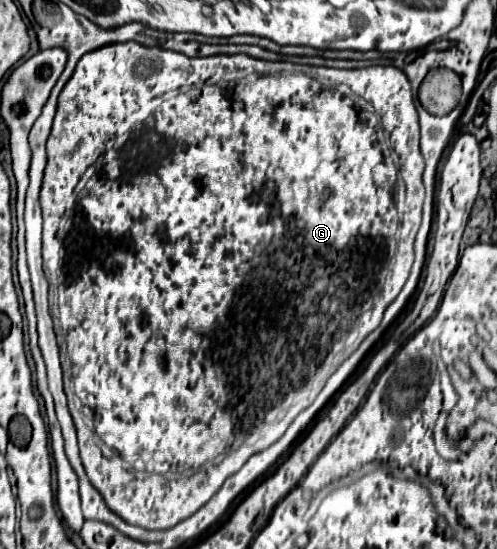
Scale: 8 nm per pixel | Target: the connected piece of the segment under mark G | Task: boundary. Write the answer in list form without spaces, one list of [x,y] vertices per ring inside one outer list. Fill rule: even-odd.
[[[121,42],[121,44],[111,44],[111,46],[103,46],[103,48],[99,48],[99,50],[93,50],[93,52],[89,52],[89,54],[85,54],[85,56],[83,56],[83,58],[81,58],[81,60],[79,60],[79,64],[77,64],[77,68],[75,68],[75,72],[73,72],[73,76],[71,76],[71,78],[69,78],[69,82],[67,82],[67,84],[65,84],[65,88],[63,88],[63,92],[61,92],[61,94],[59,94],[59,104],[57,104],[57,114],[55,114],[55,120],[53,120],[53,128],[51,128],[51,136],[49,136],[49,140],[47,140],[47,158],[49,158],[49,160],[47,160],[47,168],[45,168],[45,178],[43,178],[43,186],[41,186],[41,208],[43,208],[43,266],[45,266],[45,276],[47,276],[47,280],[49,280],[49,288],[51,288],[51,290],[49,290],[49,310],[50,310],[50,313],[51,313],[51,316],[52,316],[52,320],[53,320],[53,324],[54,324],[54,331],[55,331],[55,334],[56,334],[56,338],[57,338],[57,342],[58,342],[58,345],[59,345],[59,353],[60,353],[60,362],[61,362],[61,366],[62,366],[62,370],[63,370],[63,387],[64,387],[64,392],[65,392],[65,394],[67,394],[67,400],[69,400],[69,410],[71,410],[71,416],[73,416],[73,420],[75,420],[75,426],[77,426],[77,436],[79,436],[79,450],[81,450],[81,460],[83,460],[83,466],[85,466],[85,472],[87,472],[87,476],[89,476],[89,482],[91,482],[91,484],[93,484],[93,486],[95,486],[95,488],[97,488],[97,492],[99,492],[99,494],[101,494],[101,496],[103,496],[103,500],[105,500],[105,504],[107,504],[107,508],[109,508],[109,510],[111,510],[111,512],[115,512],[115,514],[117,514],[117,516],[119,516],[119,518],[121,518],[121,520],[125,520],[125,522],[127,522],[127,524],[133,524],[133,526],[141,526],[141,528],[145,528],[145,530],[169,530],[169,528],[173,528],[173,526],[175,526],[175,524],[179,524],[179,522],[181,522],[181,520],[185,520],[185,518],[189,518],[189,516],[193,516],[193,514],[195,514],[195,512],[197,512],[197,510],[199,510],[199,508],[201,508],[201,506],[203,506],[203,504],[207,504],[207,502],[209,502],[209,498],[211,498],[211,496],[213,496],[213,494],[215,494],[215,492],[217,492],[217,490],[219,490],[219,488],[221,488],[221,486],[223,486],[223,482],[225,482],[225,480],[227,480],[227,478],[229,478],[229,476],[231,476],[231,474],[235,474],[235,472],[237,472],[237,470],[241,470],[241,466],[243,466],[243,464],[245,464],[245,462],[247,462],[247,460],[249,460],[249,458],[251,458],[251,456],[253,456],[253,454],[257,454],[257,452],[263,452],[263,450],[265,450],[265,448],[269,448],[269,446],[271,446],[271,444],[273,444],[273,442],[277,442],[277,438],[279,438],[279,436],[283,436],[283,434],[285,434],[285,430],[287,430],[287,428],[289,428],[289,424],[291,424],[291,422],[293,422],[293,420],[295,420],[295,416],[297,416],[297,414],[299,414],[299,412],[301,412],[301,410],[305,410],[305,408],[307,408],[307,406],[309,406],[309,404],[311,404],[311,402],[313,402],[313,400],[315,400],[315,396],[317,396],[317,394],[319,394],[319,390],[321,390],[321,388],[323,388],[323,386],[325,386],[325,382],[327,382],[327,378],[329,378],[329,376],[331,376],[331,374],[333,374],[333,372],[335,372],[335,370],[337,370],[337,368],[339,368],[339,366],[341,366],[341,362],[343,362],[343,360],[347,360],[347,358],[349,358],[349,356],[347,356],[347,354],[349,354],[349,352],[351,352],[351,350],[355,350],[355,344],[357,344],[357,342],[361,342],[361,338],[363,338],[363,336],[367,336],[367,334],[369,334],[369,332],[371,332],[371,330],[373,330],[373,328],[375,328],[375,326],[379,326],[379,322],[381,322],[381,318],[383,318],[383,310],[385,310],[385,308],[387,308],[387,306],[389,306],[389,304],[391,304],[391,302],[393,302],[393,298],[395,298],[395,296],[397,296],[397,294],[399,294],[399,290],[401,290],[401,288],[403,288],[403,282],[407,282],[407,276],[409,276],[409,268],[411,268],[411,264],[413,264],[413,240],[415,240],[415,234],[417,234],[417,230],[419,230],[419,224],[421,224],[421,220],[422,220],[422,215],[421,215],[421,206],[423,206],[423,198],[425,198],[425,188],[423,188],[423,180],[421,180],[421,176],[423,176],[423,168],[425,168],[425,162],[423,162],[423,156],[421,156],[421,152],[420,152],[420,146],[419,146],[419,141],[420,141],[420,127],[419,127],[419,120],[418,120],[418,113],[417,113],[417,110],[416,110],[416,107],[415,107],[415,104],[413,104],[413,93],[412,93],[412,90],[411,90],[411,84],[410,84],[410,82],[407,82],[407,76],[405,76],[405,74],[403,74],[403,70],[399,70],[399,68],[395,68],[395,66],[384,66],[384,65],[378,65],[378,64],[376,64],[376,65],[371,65],[371,66],[369,66],[369,68],[359,68],[359,70],[335,70],[335,68],[317,68],[317,66],[299,66],[299,64],[291,64],[291,62],[267,62],[267,60],[257,60],[257,58],[251,58],[251,56],[247,56],[247,54],[237,54],[237,56],[211,56],[211,58],[187,58],[187,56],[183,56],[183,54],[179,54],[179,52],[173,52],[173,50],[163,50],[163,48],[145,48],[145,46],[141,46],[141,44],[137,44],[137,42]],[[114,138],[117,138],[117,140],[115,140],[115,146],[113,146],[113,148],[111,148],[111,150],[109,150],[109,152],[107,152],[107,150],[106,150],[106,148],[105,148],[105,152],[103,152],[103,146],[105,146],[105,144],[107,144],[107,142],[109,142],[109,140],[112,140],[112,139],[114,139]],[[59,248],[61,248],[61,250],[62,250],[62,251],[61,251],[61,254],[62,254],[62,255],[61,255],[61,268],[63,268],[63,282],[61,282],[61,284],[59,284],[59,285],[58,285],[58,287],[57,287],[57,293],[56,293],[56,294],[57,294],[57,300],[58,300],[58,307],[57,307],[57,306],[55,306],[55,286],[57,286],[57,276],[55,276],[55,272],[57,272],[57,258],[59,258]],[[105,448],[111,448],[111,456],[109,456],[109,454],[105,454]]]

